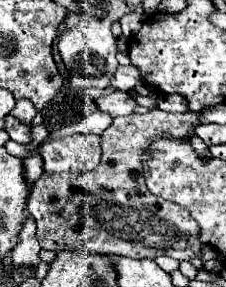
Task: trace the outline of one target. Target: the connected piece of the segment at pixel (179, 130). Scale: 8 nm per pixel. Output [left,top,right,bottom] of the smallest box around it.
[27,110,201,262]

